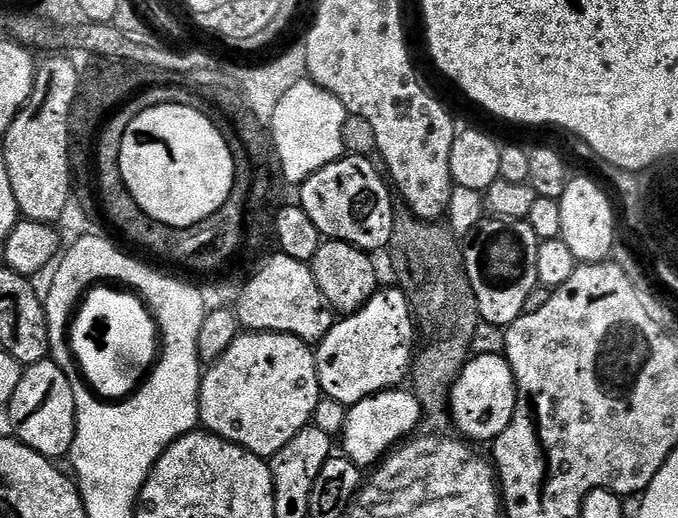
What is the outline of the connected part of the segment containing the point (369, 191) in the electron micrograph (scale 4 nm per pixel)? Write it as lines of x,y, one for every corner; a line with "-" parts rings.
348,154
318,170
299,185
299,207
310,214
310,222
318,226
321,237
353,244
369,254
375,253
375,248
387,249
391,245
397,213
392,212
393,193
381,169
377,168
364,156

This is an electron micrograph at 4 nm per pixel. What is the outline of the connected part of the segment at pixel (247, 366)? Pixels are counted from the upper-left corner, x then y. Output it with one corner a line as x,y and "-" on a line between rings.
245,331
237,336
236,341
226,350
226,354
222,354
209,368
212,369
209,372
207,369
200,381
200,424
211,432
213,436
221,436
231,444
240,444
244,449
254,453
256,456
271,458
278,454
278,450
282,450
282,446
286,446
286,442
290,442
290,438
294,438
302,429
309,427
313,423
316,408
320,405
322,399
322,393
318,370
316,369
316,354
310,347
309,341
300,340
297,336
291,336
285,332

